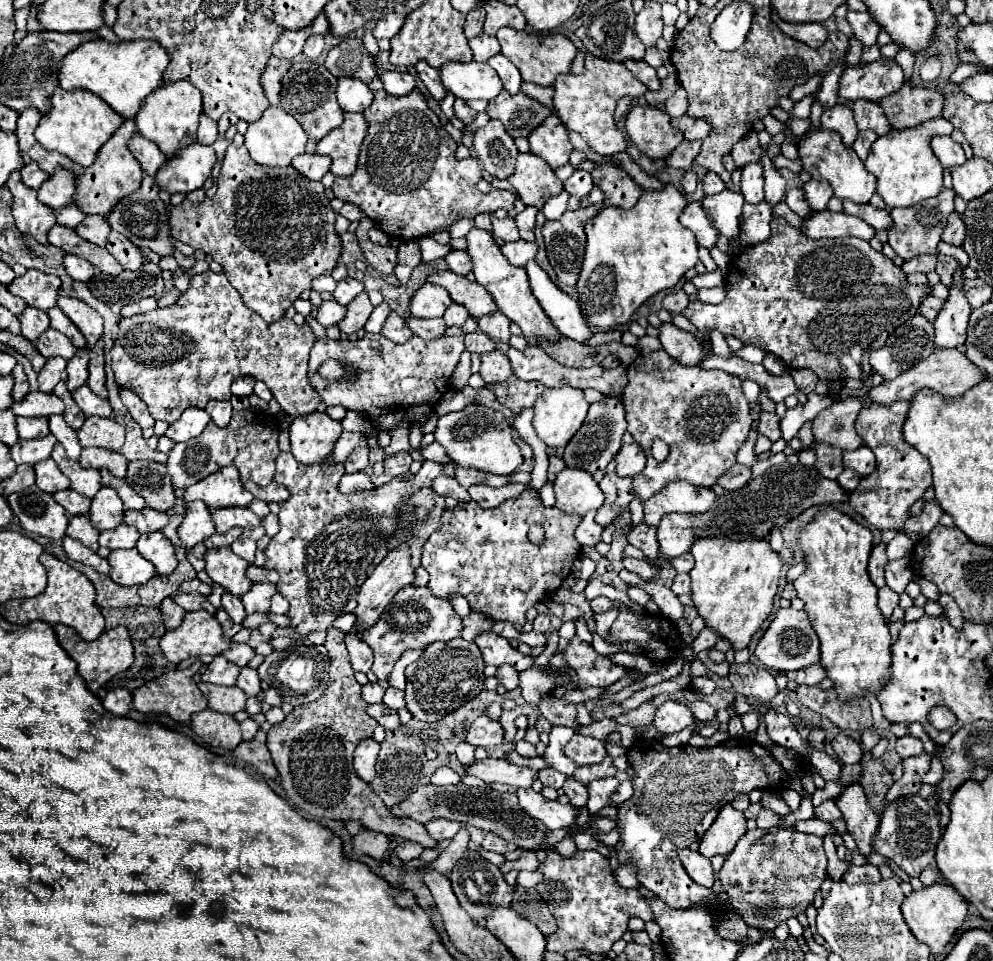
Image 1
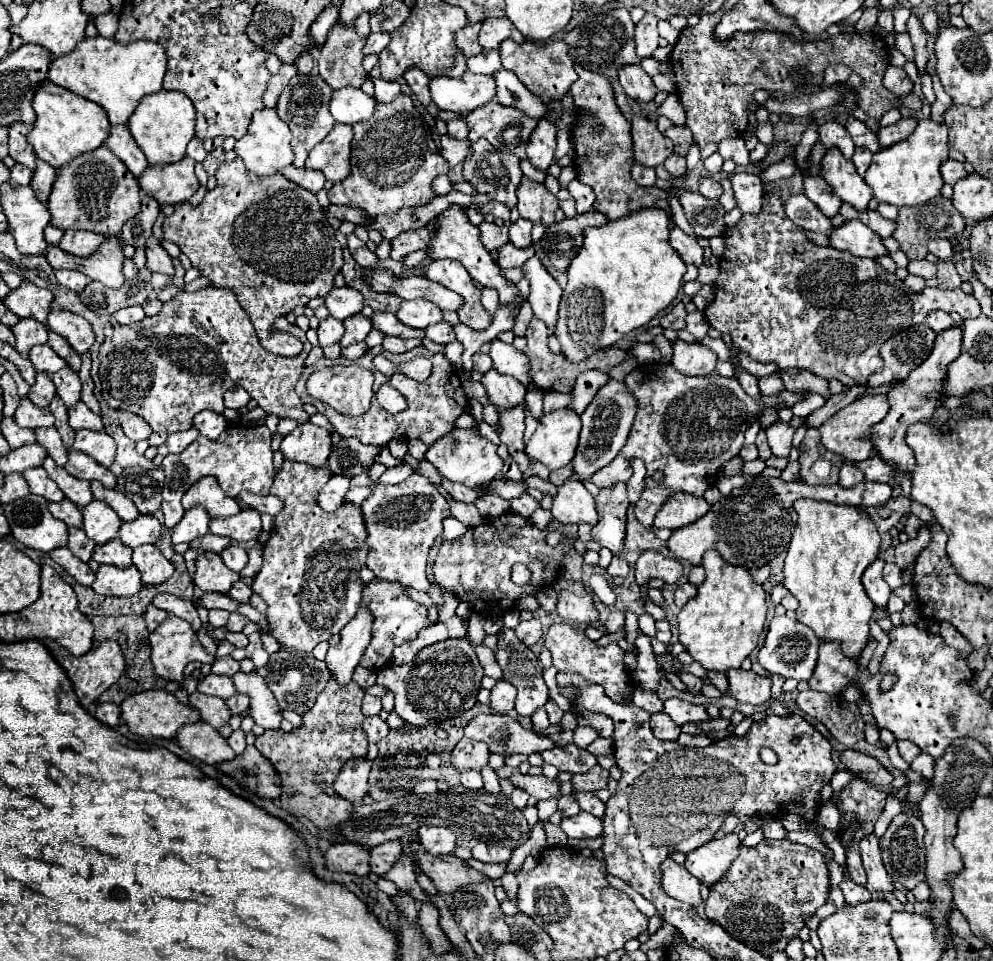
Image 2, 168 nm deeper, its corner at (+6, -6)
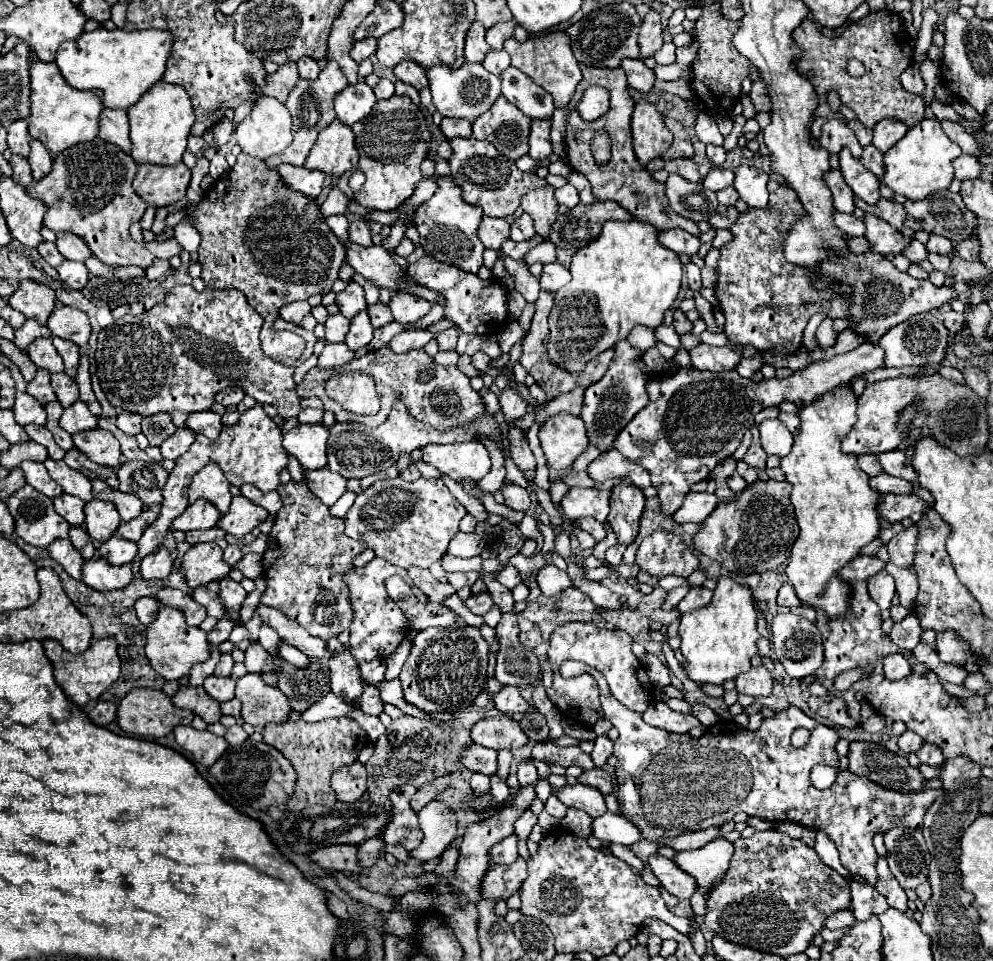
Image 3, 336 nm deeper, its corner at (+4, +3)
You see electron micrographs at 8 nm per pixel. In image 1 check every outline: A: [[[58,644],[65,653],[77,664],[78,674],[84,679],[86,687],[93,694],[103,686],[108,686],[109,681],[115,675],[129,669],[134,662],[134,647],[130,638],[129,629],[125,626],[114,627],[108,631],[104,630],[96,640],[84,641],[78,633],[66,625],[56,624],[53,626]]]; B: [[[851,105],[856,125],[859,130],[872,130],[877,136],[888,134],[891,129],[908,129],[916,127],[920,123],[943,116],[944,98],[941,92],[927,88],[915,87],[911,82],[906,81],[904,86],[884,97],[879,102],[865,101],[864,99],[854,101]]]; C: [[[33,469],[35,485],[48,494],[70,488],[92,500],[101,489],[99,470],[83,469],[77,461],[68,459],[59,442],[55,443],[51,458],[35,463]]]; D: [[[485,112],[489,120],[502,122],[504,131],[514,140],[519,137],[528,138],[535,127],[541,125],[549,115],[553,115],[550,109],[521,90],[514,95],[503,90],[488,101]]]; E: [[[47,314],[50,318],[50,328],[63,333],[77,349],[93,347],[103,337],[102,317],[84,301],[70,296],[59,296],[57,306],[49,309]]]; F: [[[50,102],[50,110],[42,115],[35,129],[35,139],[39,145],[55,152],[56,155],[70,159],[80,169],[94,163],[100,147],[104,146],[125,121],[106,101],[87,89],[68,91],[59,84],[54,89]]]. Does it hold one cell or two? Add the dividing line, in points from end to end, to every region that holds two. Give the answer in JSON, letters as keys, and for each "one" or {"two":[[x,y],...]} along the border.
{"A":"one","B":{"two":[[878,102],[877,105],[891,128]]},"C":{"two":[[51,458],[69,481],[70,487]]},"D":"one","E":{"two":[[57,305],[84,337],[88,347]]},"F":"one"}

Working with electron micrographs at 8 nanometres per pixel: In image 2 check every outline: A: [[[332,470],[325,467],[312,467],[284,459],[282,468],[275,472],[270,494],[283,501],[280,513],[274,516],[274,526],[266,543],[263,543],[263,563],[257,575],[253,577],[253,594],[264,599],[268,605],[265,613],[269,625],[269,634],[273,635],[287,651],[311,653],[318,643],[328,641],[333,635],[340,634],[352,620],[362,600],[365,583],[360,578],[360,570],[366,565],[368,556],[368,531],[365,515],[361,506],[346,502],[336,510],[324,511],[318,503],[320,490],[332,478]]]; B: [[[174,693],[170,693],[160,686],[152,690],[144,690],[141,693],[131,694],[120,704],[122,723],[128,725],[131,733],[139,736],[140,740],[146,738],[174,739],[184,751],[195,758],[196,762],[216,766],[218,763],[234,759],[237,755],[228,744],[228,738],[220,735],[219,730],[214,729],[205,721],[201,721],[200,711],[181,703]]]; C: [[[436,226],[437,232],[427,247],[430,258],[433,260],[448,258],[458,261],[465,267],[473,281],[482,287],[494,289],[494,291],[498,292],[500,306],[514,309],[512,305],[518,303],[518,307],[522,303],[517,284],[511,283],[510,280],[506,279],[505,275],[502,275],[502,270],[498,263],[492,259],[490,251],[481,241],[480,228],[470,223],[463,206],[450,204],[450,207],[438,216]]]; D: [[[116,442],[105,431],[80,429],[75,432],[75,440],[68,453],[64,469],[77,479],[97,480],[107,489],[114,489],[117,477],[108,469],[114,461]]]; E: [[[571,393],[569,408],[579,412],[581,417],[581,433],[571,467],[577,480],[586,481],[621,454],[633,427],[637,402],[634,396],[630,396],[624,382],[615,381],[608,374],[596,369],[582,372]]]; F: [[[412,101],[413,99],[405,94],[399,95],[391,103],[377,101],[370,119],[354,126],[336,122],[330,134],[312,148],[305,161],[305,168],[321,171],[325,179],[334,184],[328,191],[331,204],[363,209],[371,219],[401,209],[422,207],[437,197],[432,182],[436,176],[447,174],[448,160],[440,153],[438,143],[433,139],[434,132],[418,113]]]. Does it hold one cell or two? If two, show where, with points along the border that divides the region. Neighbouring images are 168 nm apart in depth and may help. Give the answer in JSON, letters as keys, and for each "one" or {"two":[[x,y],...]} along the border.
{"A":"one","B":{"two":[[200,720],[184,724],[176,732],[175,738]]},"C":"one","D":{"two":[[71,449],[74,448],[84,452],[107,468]]},"E":{"two":[[608,377],[594,396],[580,414]]},"F":{"two":[[352,126],[353,137],[350,144],[350,169],[345,178],[333,183]]}}

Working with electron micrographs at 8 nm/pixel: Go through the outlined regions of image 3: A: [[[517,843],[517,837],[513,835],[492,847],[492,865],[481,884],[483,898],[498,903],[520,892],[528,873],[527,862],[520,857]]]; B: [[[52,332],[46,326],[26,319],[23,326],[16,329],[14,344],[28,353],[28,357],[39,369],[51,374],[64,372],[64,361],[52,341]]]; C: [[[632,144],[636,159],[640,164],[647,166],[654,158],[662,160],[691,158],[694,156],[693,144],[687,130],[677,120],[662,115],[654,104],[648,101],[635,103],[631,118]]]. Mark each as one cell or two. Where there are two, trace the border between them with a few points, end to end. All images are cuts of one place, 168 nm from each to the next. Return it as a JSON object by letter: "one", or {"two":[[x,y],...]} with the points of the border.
{"A":{"two":[[519,856],[509,865],[492,864]]},"B":{"two":[[51,337],[36,338],[25,350]]},"C":{"two":[[666,116],[664,125],[672,135],[672,140],[662,156]]}}

